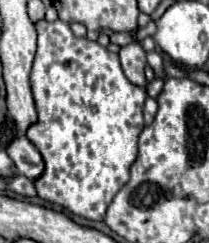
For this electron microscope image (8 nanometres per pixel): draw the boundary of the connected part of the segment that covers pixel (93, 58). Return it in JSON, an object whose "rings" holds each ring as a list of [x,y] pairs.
{"rings":[[[40,20],[36,22],[36,32],[38,50],[30,74],[30,84],[38,110],[38,122],[28,128],[26,136],[40,150],[46,164],[42,178],[36,180],[38,196],[52,204],[64,206],[82,218],[104,220],[108,204],[128,182],[130,166],[138,156],[138,136],[144,128],[142,106],[148,96],[146,88],[128,82],[122,72],[118,54],[110,52],[98,42],[74,36],[66,22]]]}

